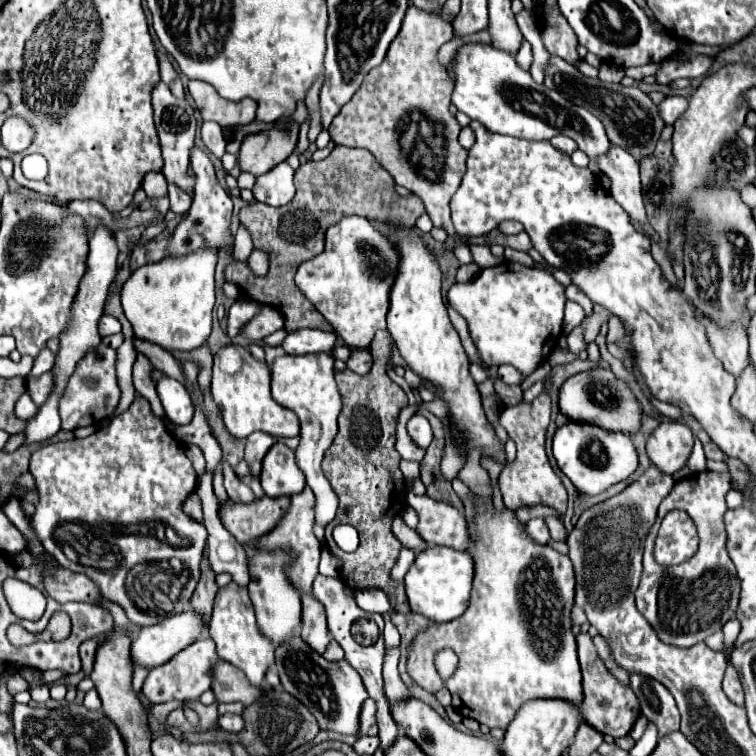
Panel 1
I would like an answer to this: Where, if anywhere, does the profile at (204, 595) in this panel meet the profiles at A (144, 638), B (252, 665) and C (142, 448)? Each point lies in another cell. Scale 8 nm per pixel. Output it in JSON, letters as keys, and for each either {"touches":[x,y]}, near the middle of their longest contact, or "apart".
{"A":{"touches":[199,614]},"B":{"touches":[213,605]},"C":{"touches":[199,577]}}

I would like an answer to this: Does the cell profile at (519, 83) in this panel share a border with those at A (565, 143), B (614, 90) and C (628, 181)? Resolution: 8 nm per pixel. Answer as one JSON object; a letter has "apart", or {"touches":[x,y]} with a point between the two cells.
{"A":{"touches":[566,136]},"B":{"touches":[582,107]},"C":{"touches":[602,156]}}

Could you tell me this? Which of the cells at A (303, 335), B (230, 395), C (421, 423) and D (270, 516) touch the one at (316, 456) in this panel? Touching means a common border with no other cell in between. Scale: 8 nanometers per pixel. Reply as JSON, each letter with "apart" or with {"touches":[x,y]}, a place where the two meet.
{"A":{"touches":[307,353]},"B":{"touches":[280,404]},"C":"apart","D":"apart"}

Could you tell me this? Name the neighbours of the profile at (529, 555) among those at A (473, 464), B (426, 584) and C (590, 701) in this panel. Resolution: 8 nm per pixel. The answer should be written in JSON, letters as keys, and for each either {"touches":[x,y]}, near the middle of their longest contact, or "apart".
{"A":{"touches":[482,496]},"B":{"touches":[469,593]},"C":{"touches":[580,670]}}

